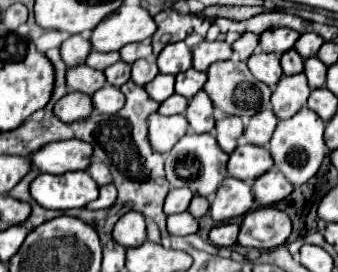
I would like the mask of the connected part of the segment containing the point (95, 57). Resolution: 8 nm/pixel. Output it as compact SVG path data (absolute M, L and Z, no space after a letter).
M90 51L88 59L86 59L86 65L92 67L92 69L98 69L98 71L104 71L108 65L112 65L116 61L120 61L120 55L118 53L104 55L104 53L98 53L98 51Z

